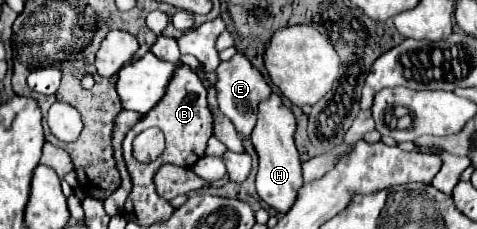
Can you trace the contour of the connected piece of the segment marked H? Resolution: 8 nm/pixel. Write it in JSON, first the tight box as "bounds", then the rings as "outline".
{"bounds":[250,93,302,213],"outline":[[[270,93],[268,99],[258,103],[258,121],[250,135],[258,157],[258,175],[256,175],[256,191],[264,203],[274,207],[278,213],[286,213],[288,207],[294,205],[298,187],[302,185],[302,167],[300,167],[300,155],[294,145],[294,131],[296,131],[296,119],[294,113],[282,103],[280,95]]]}

